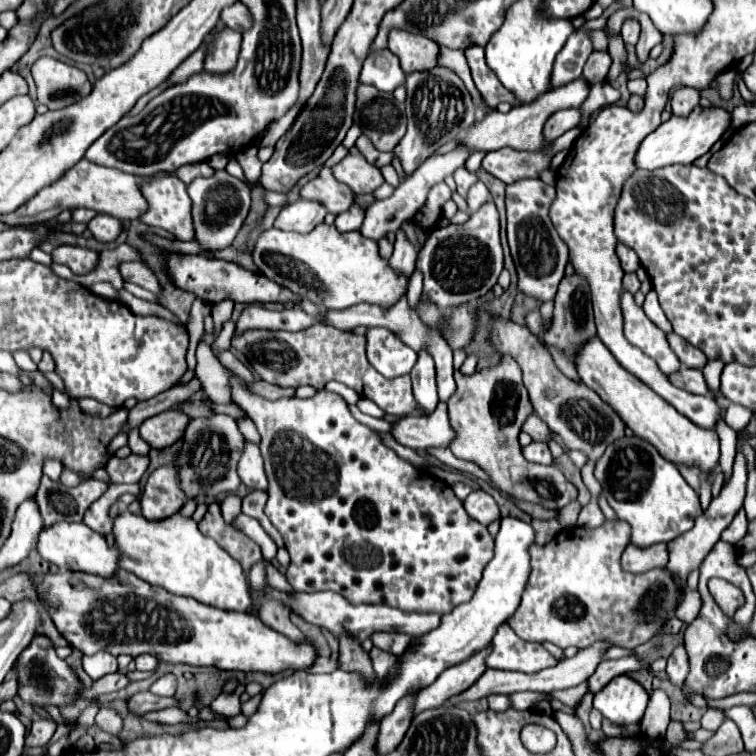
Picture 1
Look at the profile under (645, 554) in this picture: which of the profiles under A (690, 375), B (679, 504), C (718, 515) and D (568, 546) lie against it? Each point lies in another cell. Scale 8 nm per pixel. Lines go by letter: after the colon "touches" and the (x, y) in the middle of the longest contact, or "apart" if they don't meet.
A: apart
B: touches (648, 546)
C: touches (668, 555)
D: touches (632, 572)

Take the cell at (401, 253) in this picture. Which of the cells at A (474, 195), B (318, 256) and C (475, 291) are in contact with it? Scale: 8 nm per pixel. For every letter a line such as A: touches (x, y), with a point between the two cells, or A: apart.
A: apart
B: touches (396, 272)
C: touches (415, 259)

